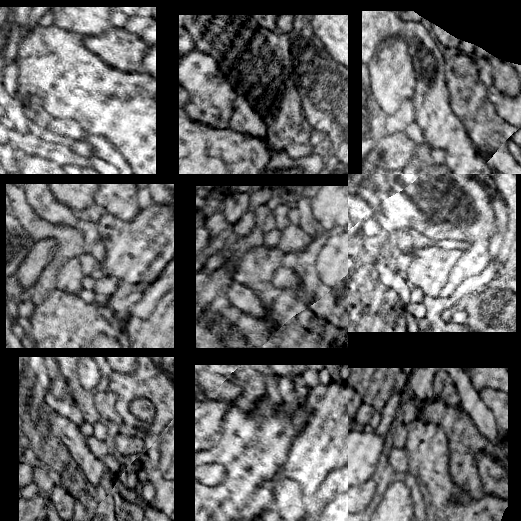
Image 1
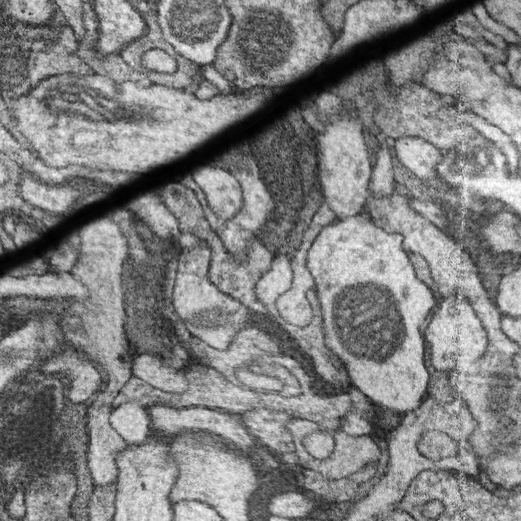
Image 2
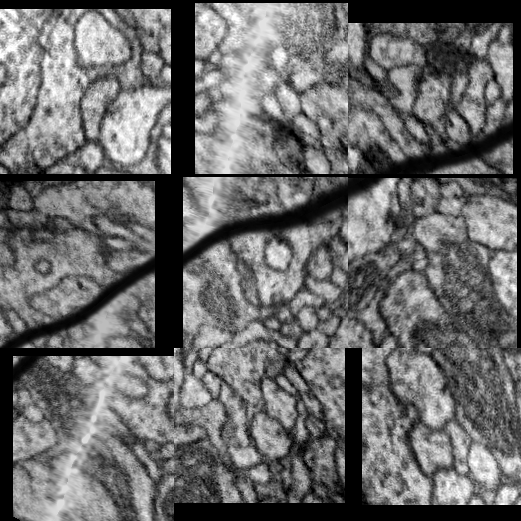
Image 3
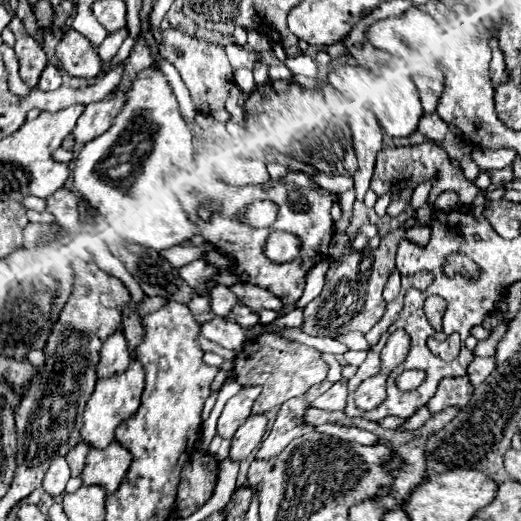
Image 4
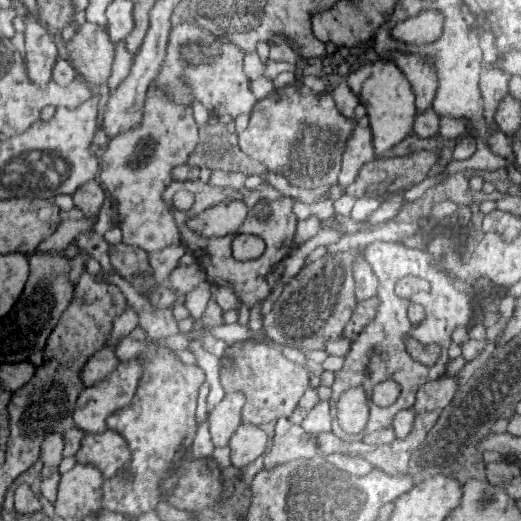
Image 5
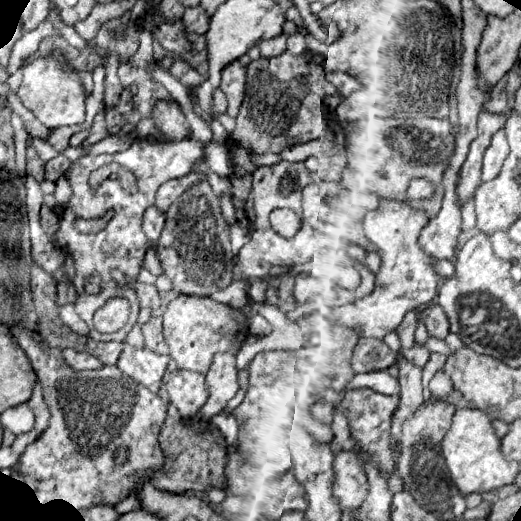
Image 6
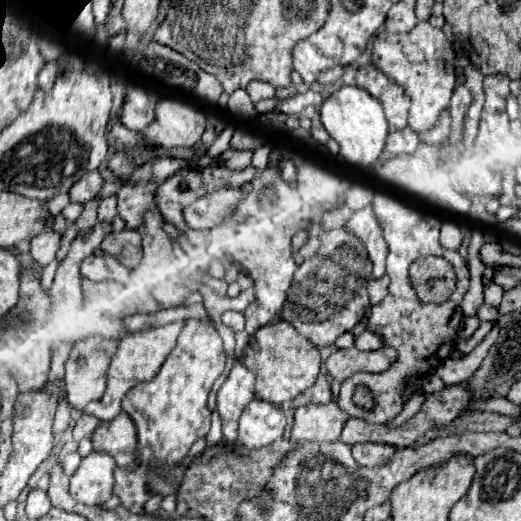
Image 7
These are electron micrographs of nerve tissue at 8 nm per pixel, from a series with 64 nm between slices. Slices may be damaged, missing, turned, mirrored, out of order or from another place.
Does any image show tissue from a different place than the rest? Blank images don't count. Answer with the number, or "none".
2

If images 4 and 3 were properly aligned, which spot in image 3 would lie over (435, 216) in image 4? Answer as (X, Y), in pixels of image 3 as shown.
(85, 244)

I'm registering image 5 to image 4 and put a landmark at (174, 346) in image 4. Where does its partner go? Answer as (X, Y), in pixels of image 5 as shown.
(161, 350)

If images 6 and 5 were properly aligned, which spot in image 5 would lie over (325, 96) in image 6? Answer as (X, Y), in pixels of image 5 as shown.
(292, 76)

